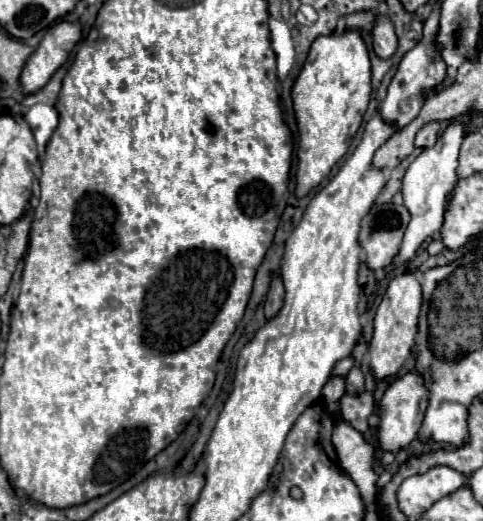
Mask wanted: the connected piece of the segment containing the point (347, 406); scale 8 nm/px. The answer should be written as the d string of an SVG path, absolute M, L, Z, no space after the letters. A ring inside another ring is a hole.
M367 390L361 392L361 394L345 392L341 396L339 404L341 404L341 412L339 412L341 420L345 420L347 424L351 424L359 432L367 432L369 430L367 418L375 410L375 400L373 400L371 392L367 392Z

